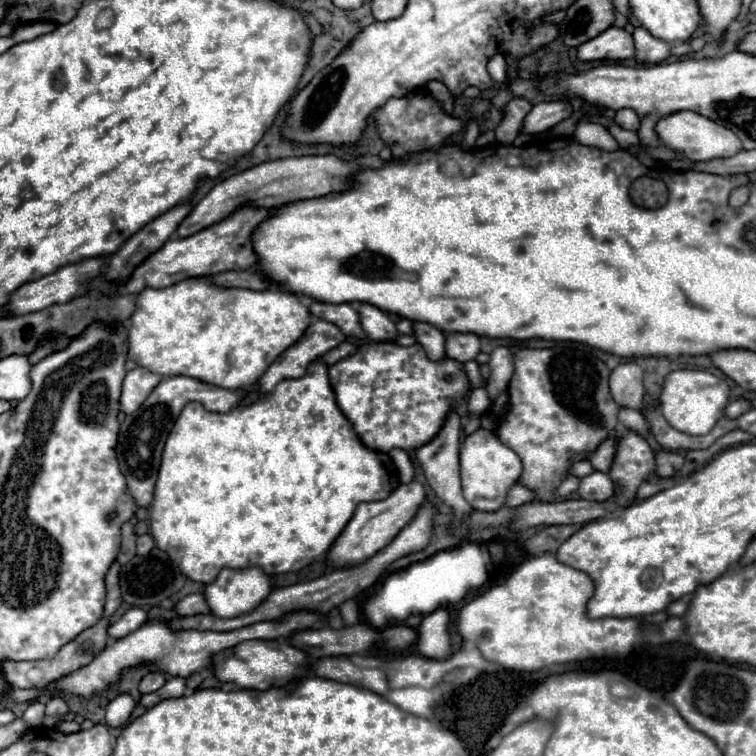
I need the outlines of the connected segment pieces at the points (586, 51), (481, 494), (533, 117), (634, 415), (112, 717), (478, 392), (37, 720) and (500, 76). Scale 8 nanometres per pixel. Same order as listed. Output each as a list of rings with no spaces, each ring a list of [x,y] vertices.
[[[620,27],[606,29],[600,37],[578,47],[580,61],[626,61],[634,55],[632,35]]]
[[[480,427],[476,433],[466,437],[460,449],[460,469],[462,469],[462,491],[472,509],[496,511],[504,505],[512,485],[518,483],[522,475],[522,461],[512,449],[502,445],[502,441],[494,431],[486,431]]]
[[[558,99],[558,101],[546,101],[546,103],[538,103],[532,107],[532,111],[526,115],[524,119],[524,127],[522,131],[526,133],[544,133],[548,131],[550,127],[558,125],[560,121],[568,119],[572,115],[572,105],[570,101],[564,101],[564,99]]]
[[[620,407],[618,411],[618,421],[626,427],[626,429],[632,429],[640,435],[646,435],[646,421],[644,421],[644,415],[636,409],[628,409],[628,407]]]
[[[118,695],[108,707],[106,707],[106,723],[110,727],[120,727],[128,721],[136,701],[130,695]]]
[[[472,389],[468,395],[468,411],[474,415],[486,415],[490,409],[490,395],[486,389]]]
[[[34,701],[32,707],[28,707],[22,715],[22,721],[28,725],[28,727],[42,727],[44,723],[44,705],[40,701]]]
[[[494,55],[490,61],[488,61],[487,69],[490,76],[496,82],[505,82],[507,80],[507,65],[503,55]]]

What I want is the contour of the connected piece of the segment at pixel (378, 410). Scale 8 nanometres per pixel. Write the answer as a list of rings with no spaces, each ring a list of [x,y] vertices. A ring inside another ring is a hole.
[[[364,341],[356,357],[346,357],[344,361],[338,361],[330,367],[330,383],[334,387],[338,407],[352,423],[360,441],[368,449],[380,453],[388,453],[392,449],[412,451],[430,443],[440,433],[448,415],[462,403],[470,387],[462,363],[452,361],[450,357],[432,361],[420,343],[402,347],[394,341]]]

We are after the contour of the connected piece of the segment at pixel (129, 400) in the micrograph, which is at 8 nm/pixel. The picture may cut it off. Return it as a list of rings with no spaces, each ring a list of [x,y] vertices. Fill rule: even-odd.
[[[136,367],[126,373],[122,395],[120,395],[120,411],[134,413],[148,397],[148,393],[162,381],[160,375],[146,371],[144,367]]]

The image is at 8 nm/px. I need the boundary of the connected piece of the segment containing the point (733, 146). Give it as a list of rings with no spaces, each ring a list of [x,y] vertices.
[[[676,111],[666,117],[660,117],[656,123],[656,135],[662,139],[666,147],[688,155],[692,161],[730,157],[732,153],[738,153],[742,149],[740,139],[730,129],[724,129],[722,125],[708,121],[708,117],[700,117],[700,113],[692,113],[692,111]]]

